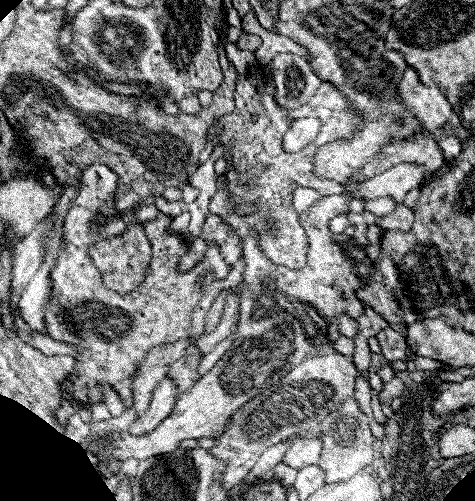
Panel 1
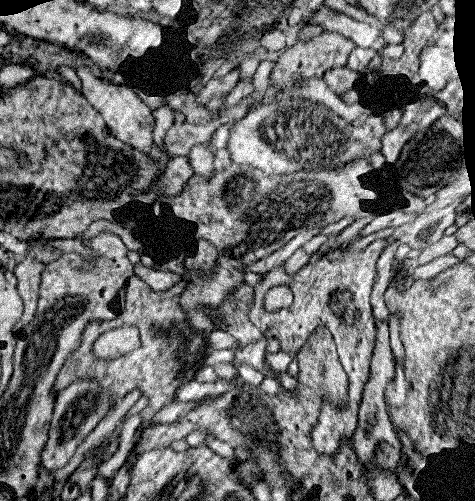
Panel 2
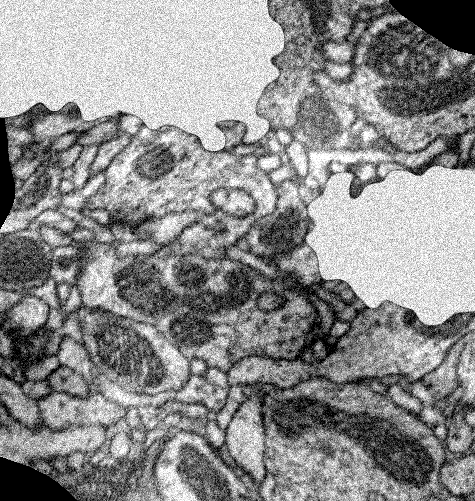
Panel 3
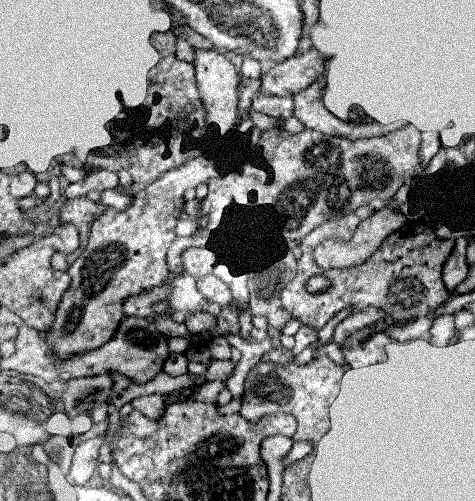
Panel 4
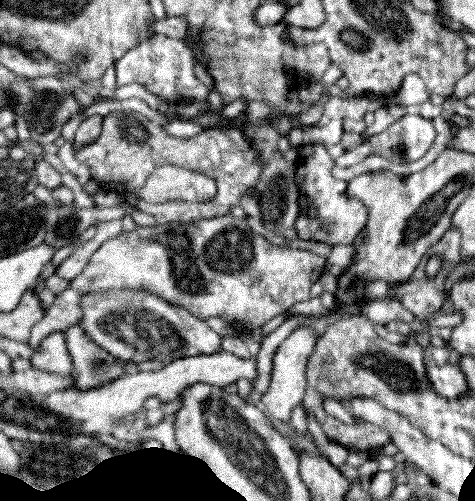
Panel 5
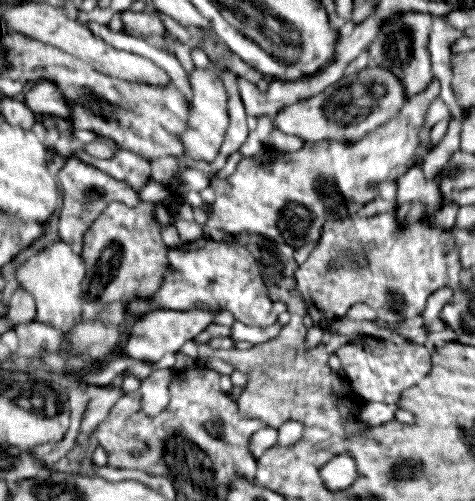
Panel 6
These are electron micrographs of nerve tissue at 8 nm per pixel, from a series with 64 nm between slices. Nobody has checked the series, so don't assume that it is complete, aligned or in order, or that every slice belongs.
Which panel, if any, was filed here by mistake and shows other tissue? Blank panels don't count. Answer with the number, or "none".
none

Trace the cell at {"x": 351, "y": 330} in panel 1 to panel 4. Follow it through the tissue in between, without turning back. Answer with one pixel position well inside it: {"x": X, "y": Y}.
{"x": 263, "y": 122}

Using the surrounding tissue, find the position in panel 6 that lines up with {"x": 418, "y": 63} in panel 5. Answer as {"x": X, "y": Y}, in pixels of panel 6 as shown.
{"x": 151, "y": 426}

